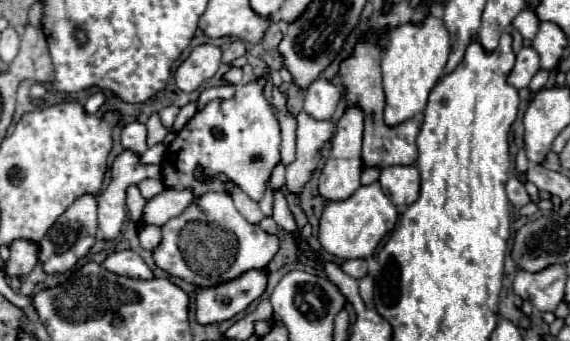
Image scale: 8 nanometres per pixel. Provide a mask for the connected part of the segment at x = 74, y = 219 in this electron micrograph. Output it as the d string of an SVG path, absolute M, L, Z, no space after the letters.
M86 194L80 196L48 230L48 234L38 242L38 260L42 262L42 268L46 274L64 274L76 266L76 262L88 254L92 244L96 242L98 222L96 222L96 198Z

